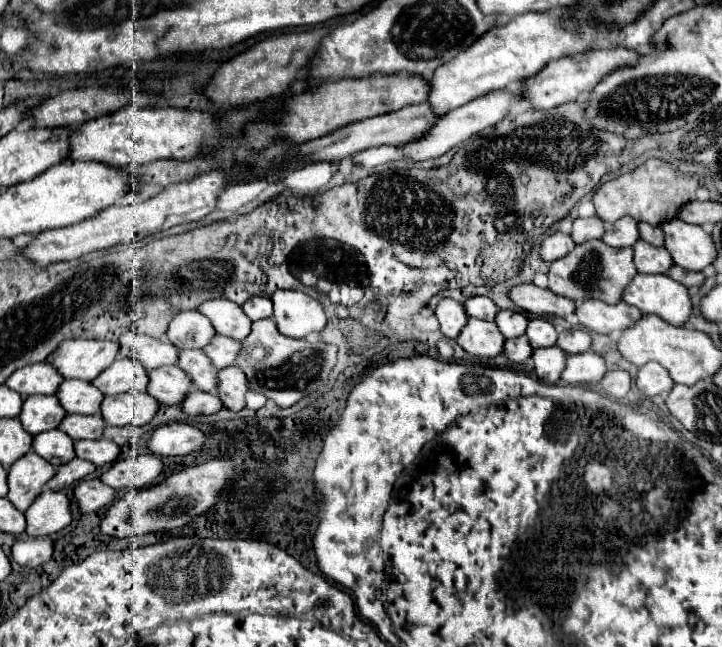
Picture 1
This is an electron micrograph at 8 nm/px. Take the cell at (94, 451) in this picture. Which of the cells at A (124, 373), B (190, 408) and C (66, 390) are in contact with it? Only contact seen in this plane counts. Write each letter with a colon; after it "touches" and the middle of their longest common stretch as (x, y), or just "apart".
A: apart
B: apart
C: apart

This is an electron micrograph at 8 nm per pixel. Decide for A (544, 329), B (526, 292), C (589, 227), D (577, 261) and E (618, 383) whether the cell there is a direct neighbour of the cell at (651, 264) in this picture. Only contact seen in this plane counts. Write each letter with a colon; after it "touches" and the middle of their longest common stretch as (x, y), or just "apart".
A: apart
B: apart
C: apart
D: touches (633, 260)
E: apart

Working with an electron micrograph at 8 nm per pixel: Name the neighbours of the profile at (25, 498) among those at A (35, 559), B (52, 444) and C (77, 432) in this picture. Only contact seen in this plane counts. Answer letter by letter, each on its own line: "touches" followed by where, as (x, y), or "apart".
A: apart
B: touches (43, 458)
C: apart

